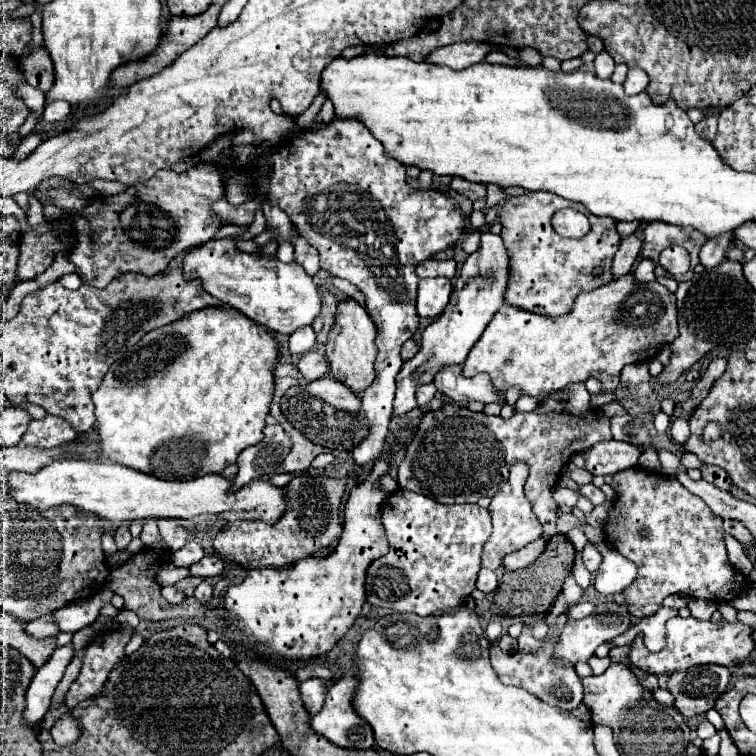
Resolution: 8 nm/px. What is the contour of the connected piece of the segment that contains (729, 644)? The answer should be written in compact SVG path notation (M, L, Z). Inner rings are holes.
M674 617L668 621L668 639L666 639L666 647L658 653L650 653L644 647L644 639L642 633L638 633L638 637L632 641L632 651L628 655L630 663L634 667L640 667L642 671L654 673L654 675L662 675L662 673L674 673L680 669L688 669L694 665L702 665L702 663L716 663L716 665L734 665L740 663L744 659L750 657L752 649L754 649L754 641L752 641L752 631L754 627L744 625L740 621L736 623L728 623L726 619L720 621L700 621L694 617Z

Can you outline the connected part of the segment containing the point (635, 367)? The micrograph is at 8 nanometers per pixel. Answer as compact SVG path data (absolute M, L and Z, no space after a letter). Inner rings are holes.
M632 363L632 365L626 365L622 369L622 375L620 375L620 383L624 387L634 387L634 385L640 385L644 381L650 381L650 373L648 373L648 363Z

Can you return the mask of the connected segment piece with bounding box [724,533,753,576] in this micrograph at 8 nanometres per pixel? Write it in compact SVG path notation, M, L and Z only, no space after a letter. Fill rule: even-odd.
M726 533L724 534L724 543L731 565L747 576L752 571L753 565L745 555L743 547L736 539Z

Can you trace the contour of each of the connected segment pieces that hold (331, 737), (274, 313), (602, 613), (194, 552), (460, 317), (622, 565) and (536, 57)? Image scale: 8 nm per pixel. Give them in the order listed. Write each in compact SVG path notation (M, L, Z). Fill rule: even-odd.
M352 673L338 679L328 689L328 697L326 697L326 703L324 703L322 711L312 717L312 727L314 727L316 733L324 735L332 743L338 743L340 747L346 747L346 749L370 749L374 745L372 727L366 721L362 721L362 717L352 707L356 687L358 687L358 677L352 675Z
M222 237L190 249L182 261L182 273L186 275L186 281L200 279L206 293L238 309L258 325L282 335L292 335L298 327L310 325L322 307L318 287L302 265L296 261L282 263L278 257L266 259L262 255L258 257L258 253L238 251L232 237Z
M614 601L610 603L598 603L594 613L586 619L580 619L580 621L568 621L564 625L564 631L562 631L562 637L556 645L556 659L558 661L568 661L568 663L578 663L578 661L588 661L596 647L602 645L602 643L608 643L612 641L614 637L622 635L624 631L628 631L628 627L632 625L630 621L630 613L626 609L626 605L618 605Z
M190 541L186 547L172 553L172 563L176 567L190 567L192 563L198 563L204 557L204 549L200 543Z
M484 231L478 251L472 253L464 261L462 271L456 277L456 285L454 285L450 303L446 305L444 313L422 331L420 351L410 361L404 361L400 373L396 375L396 413L394 413L396 417L402 417L408 411L416 409L416 405L418 405L416 397L414 397L416 389L424 383L432 383L434 375L444 365L464 363L468 351L480 339L480 335L486 329L486 325L490 323L492 315L504 303L508 267L510 267L508 251L506 251L500 235L492 235L492 233Z
M606 541L594 543L594 547L602 553L602 563L596 571L594 587L608 597L614 593L622 593L636 579L636 565L614 551Z
M520 49L520 61L524 61L526 65L532 65L532 67L536 67L538 63L542 63L542 55L538 53L538 51L534 51L534 49Z

